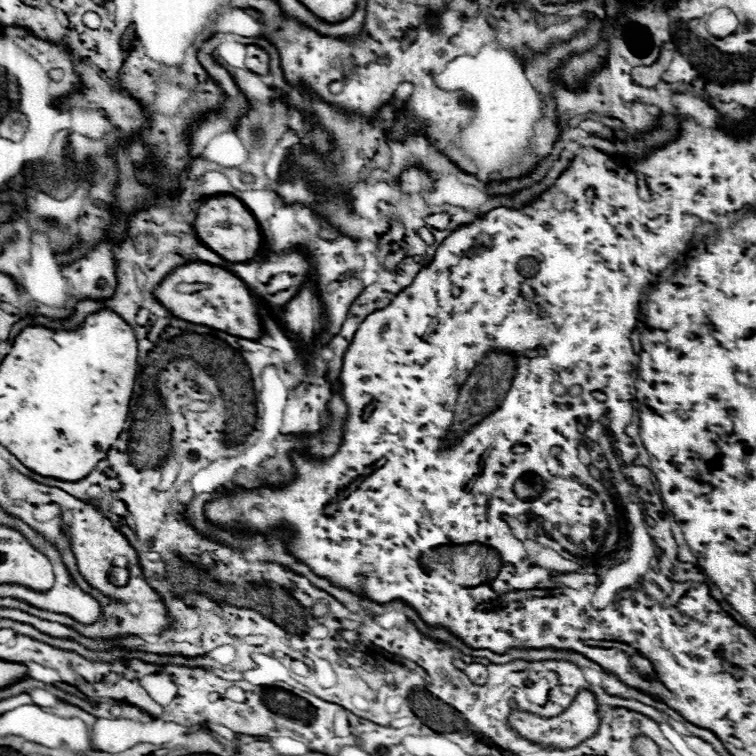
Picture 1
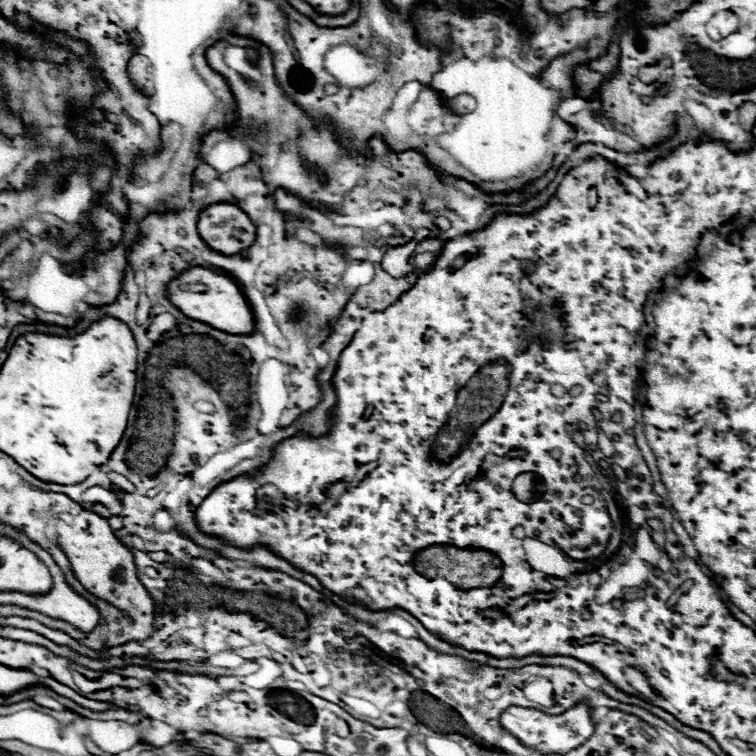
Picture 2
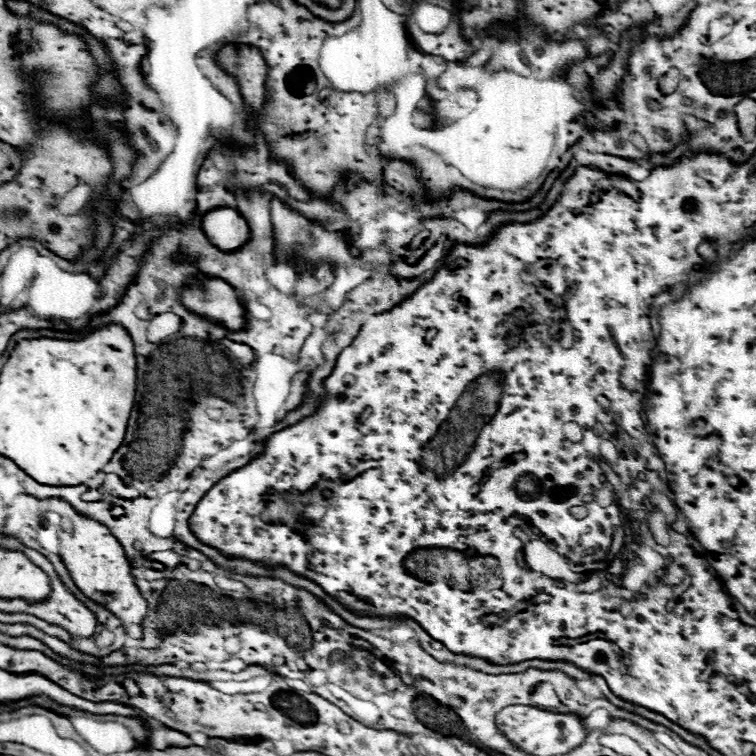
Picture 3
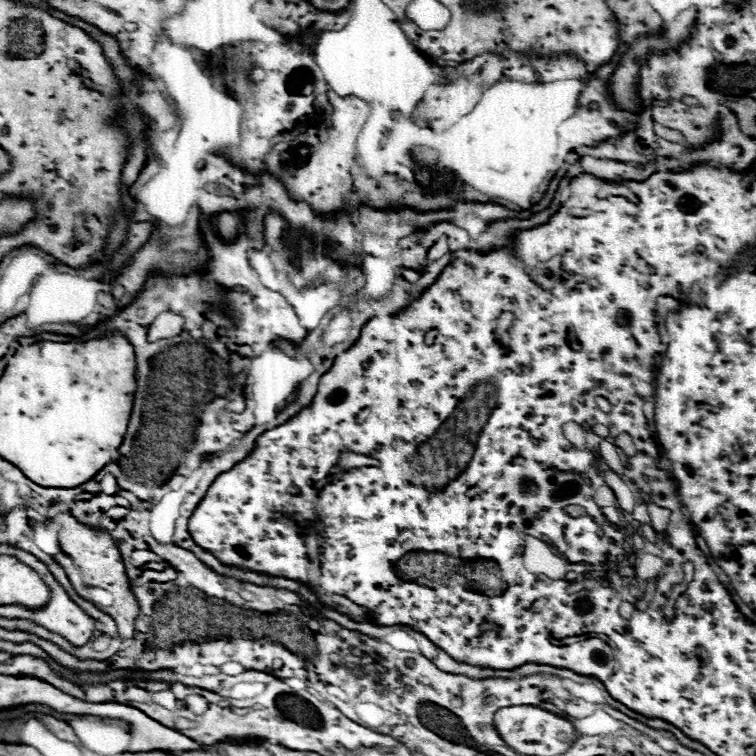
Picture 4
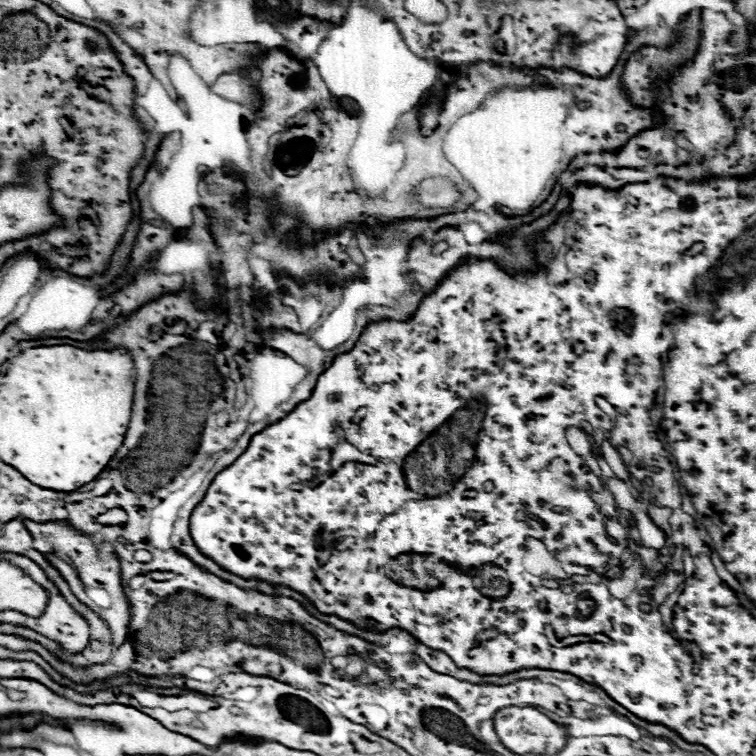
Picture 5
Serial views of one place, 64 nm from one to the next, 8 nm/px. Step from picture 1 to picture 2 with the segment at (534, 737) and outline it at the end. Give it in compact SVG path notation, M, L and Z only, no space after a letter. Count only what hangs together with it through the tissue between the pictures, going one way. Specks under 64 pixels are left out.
M580 702L558 716L548 716L548 714L532 710L532 708L512 706L500 716L500 724L508 732L512 732L512 736L516 736L524 746L530 746L542 754L566 754L568 750L578 748L582 742L586 742L594 734L592 710L586 702Z

